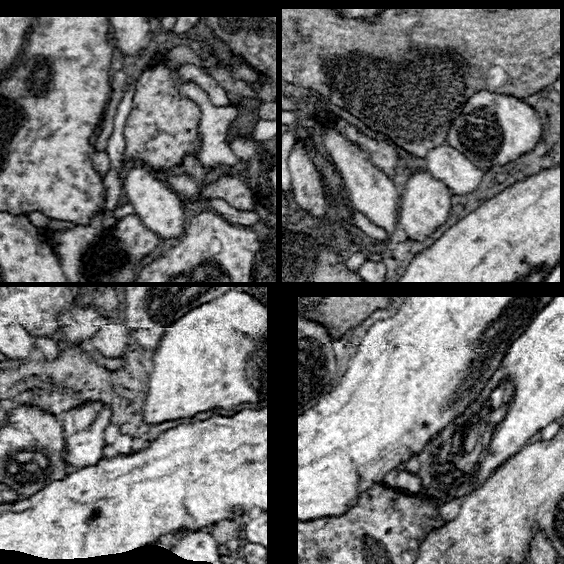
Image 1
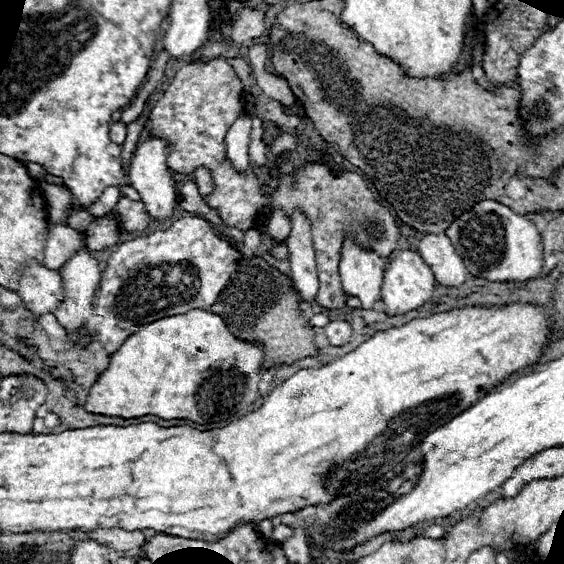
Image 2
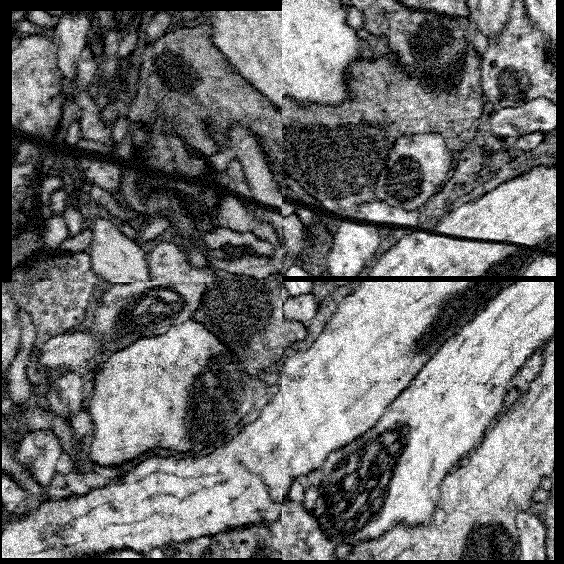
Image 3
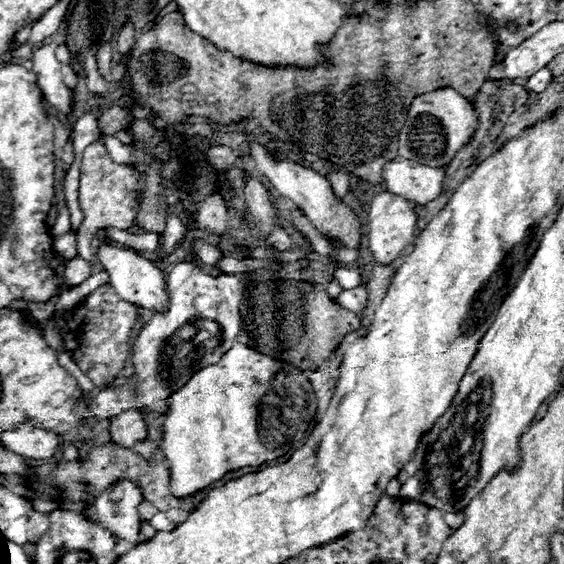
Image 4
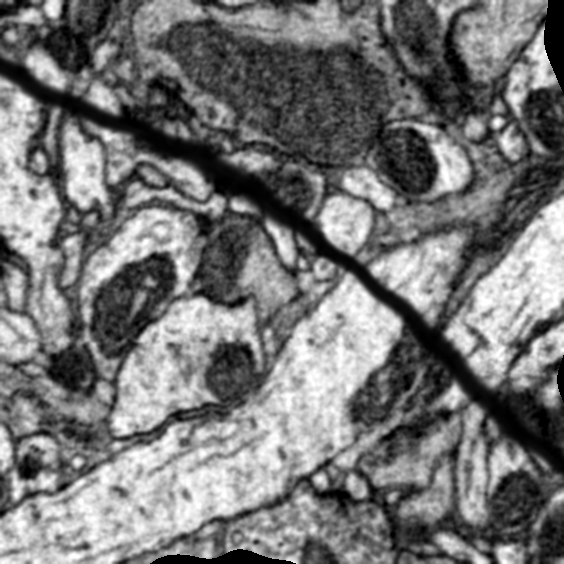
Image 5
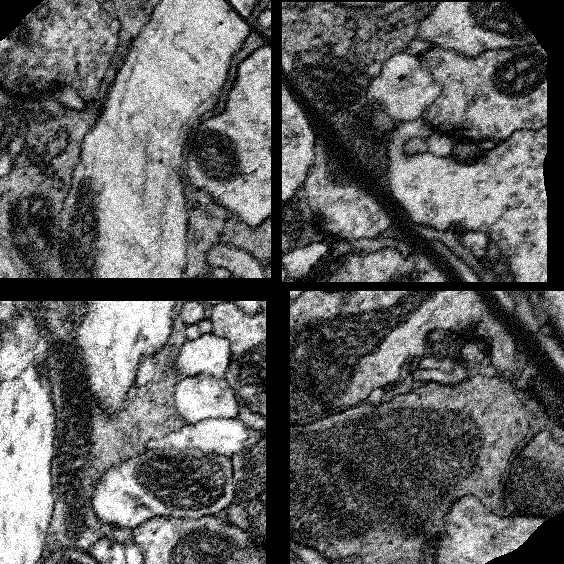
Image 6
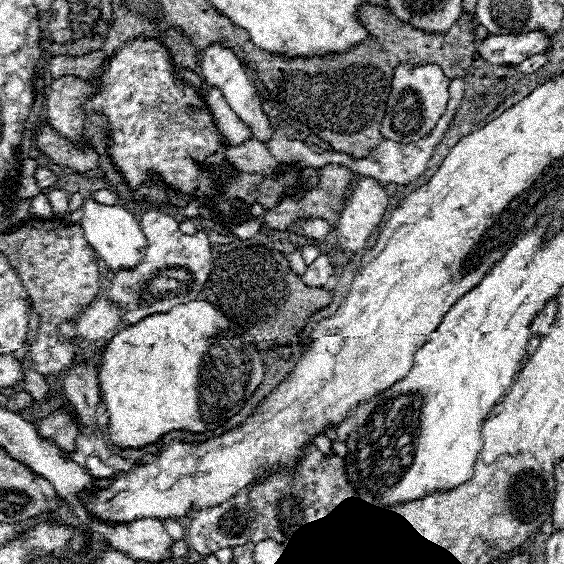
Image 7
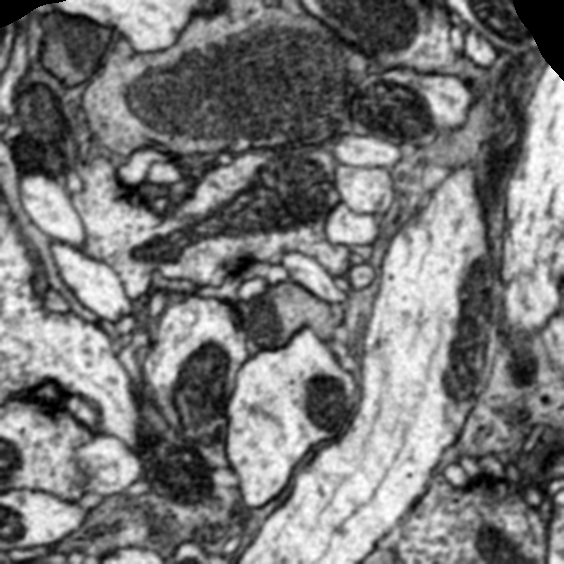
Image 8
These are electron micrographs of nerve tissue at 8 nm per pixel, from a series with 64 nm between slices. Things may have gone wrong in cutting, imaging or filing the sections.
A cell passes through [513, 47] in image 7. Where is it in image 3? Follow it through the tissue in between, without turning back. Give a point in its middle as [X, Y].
[545, 116]

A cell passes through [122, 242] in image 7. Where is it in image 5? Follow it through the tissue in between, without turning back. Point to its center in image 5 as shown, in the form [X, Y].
[83, 163]

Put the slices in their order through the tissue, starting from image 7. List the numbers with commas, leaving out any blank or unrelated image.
7, 3, 4, 1, 2, 5, 8, 6

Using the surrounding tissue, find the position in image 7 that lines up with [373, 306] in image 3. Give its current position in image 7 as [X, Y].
[390, 261]

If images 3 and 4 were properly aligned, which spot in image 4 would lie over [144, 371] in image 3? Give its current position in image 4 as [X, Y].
[204, 400]

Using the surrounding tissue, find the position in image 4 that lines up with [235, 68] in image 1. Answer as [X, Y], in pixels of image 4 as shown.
[176, 120]

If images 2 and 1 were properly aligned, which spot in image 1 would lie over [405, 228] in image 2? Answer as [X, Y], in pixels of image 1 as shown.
[405, 150]

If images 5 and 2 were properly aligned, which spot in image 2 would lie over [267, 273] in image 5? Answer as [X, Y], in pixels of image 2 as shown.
[282, 321]

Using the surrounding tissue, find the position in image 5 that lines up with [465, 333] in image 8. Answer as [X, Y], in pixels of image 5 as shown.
[394, 364]

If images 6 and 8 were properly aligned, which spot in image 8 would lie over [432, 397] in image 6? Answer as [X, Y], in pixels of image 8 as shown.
[172, 144]

